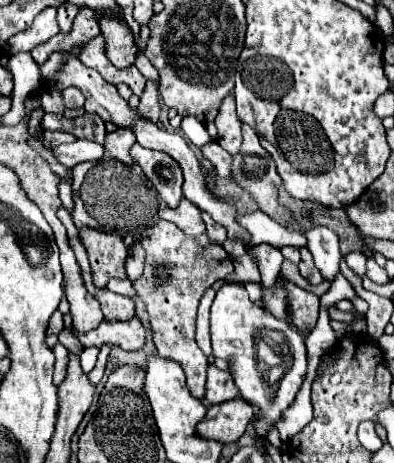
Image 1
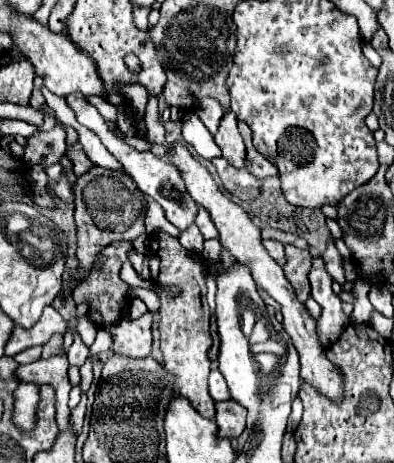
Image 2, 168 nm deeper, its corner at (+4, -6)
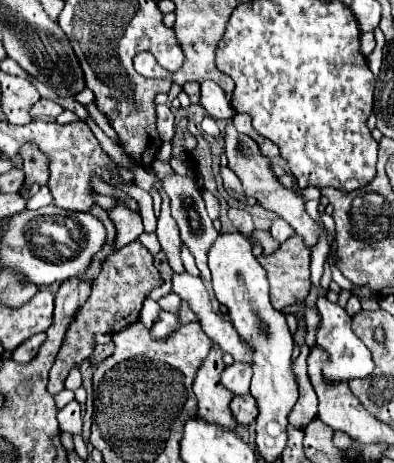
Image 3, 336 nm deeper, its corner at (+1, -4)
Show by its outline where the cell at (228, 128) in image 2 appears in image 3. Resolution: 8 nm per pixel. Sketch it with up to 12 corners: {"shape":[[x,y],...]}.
{"shape":[[226,127],[228,167],[246,195],[312,249],[322,229],[278,181],[256,141]]}

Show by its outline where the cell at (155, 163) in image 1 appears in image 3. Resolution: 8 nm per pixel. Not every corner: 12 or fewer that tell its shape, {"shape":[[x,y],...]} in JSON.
{"shape":[[166,177],[164,189],[182,243],[202,279],[206,251],[218,237],[192,177]]}

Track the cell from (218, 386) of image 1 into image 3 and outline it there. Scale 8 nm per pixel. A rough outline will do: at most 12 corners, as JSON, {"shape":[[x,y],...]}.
{"shape":[[232,363],[222,373],[222,383],[236,395],[246,395],[252,365]]}

